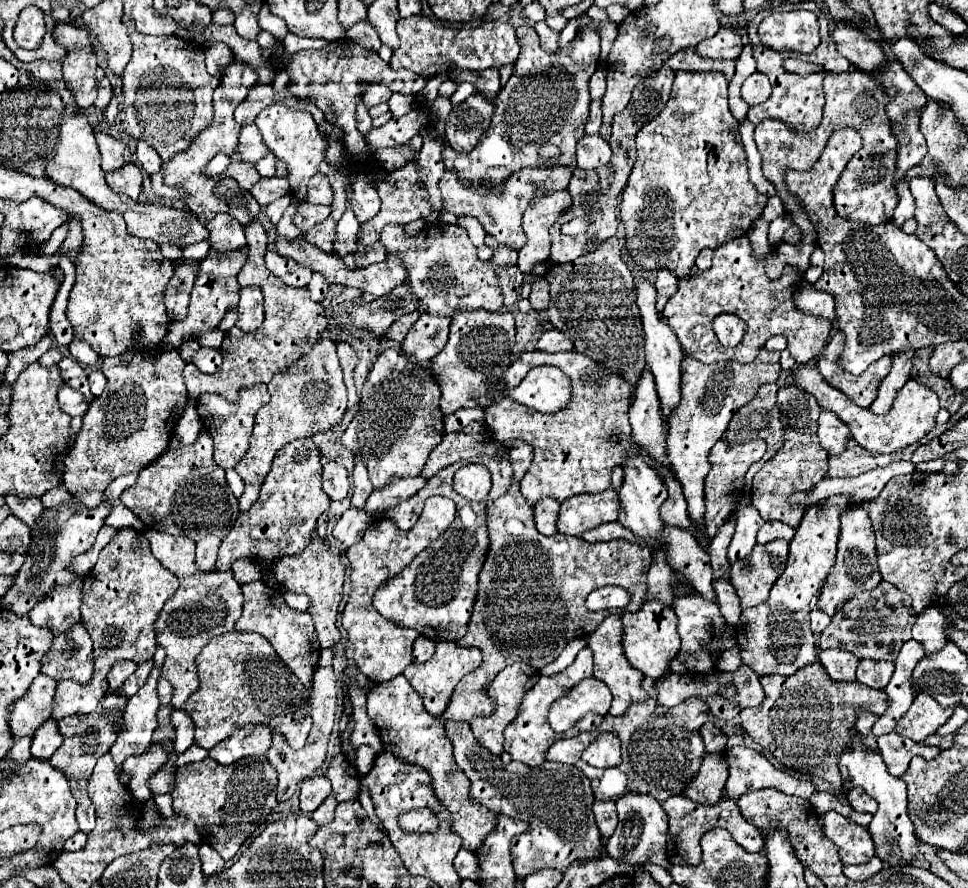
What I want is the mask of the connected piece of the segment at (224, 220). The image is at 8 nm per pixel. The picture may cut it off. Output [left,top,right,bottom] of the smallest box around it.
[207,213,245,251]

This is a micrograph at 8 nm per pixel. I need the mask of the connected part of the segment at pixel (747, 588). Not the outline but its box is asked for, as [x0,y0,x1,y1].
[729,541,787,609]

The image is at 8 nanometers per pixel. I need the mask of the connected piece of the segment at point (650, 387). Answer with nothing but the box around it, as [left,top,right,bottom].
[629,367,671,471]

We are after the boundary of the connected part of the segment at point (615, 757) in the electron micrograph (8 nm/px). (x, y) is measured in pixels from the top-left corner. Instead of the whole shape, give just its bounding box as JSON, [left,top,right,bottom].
[583,731,621,767]

